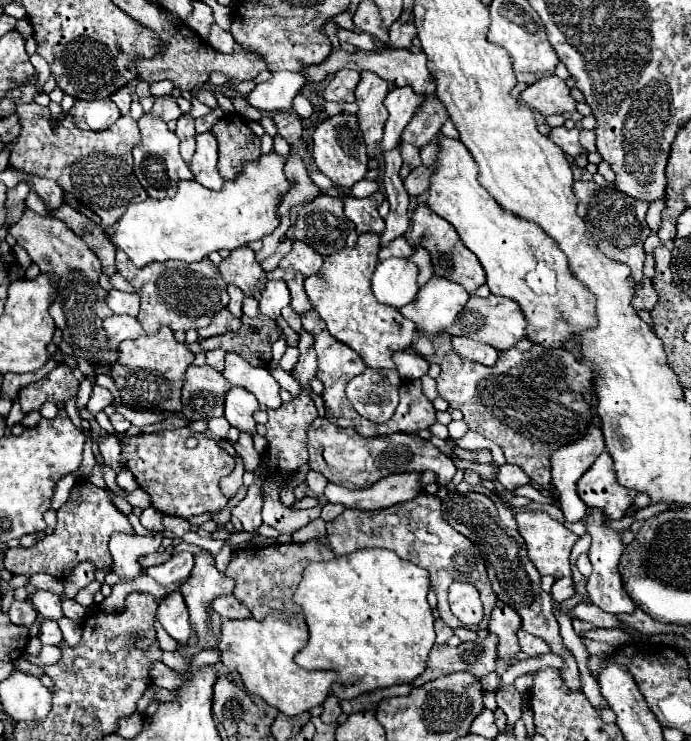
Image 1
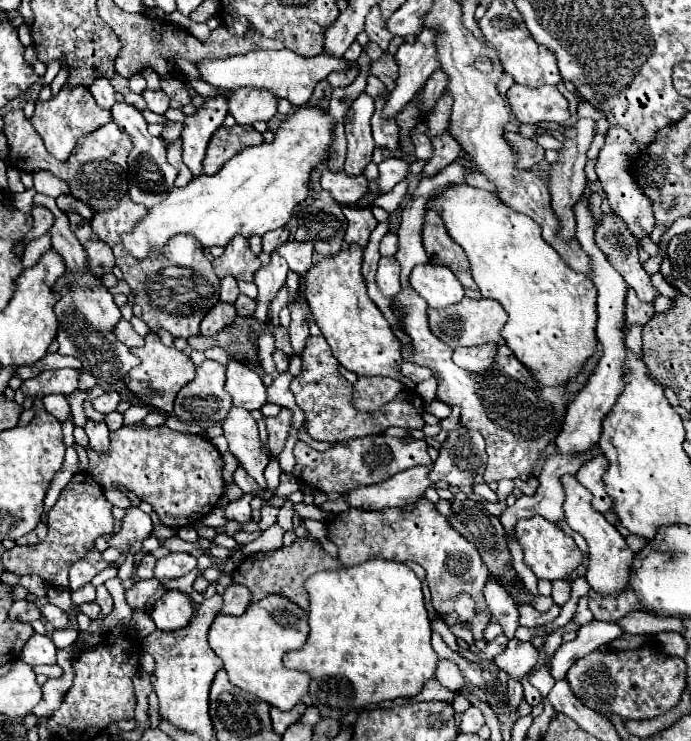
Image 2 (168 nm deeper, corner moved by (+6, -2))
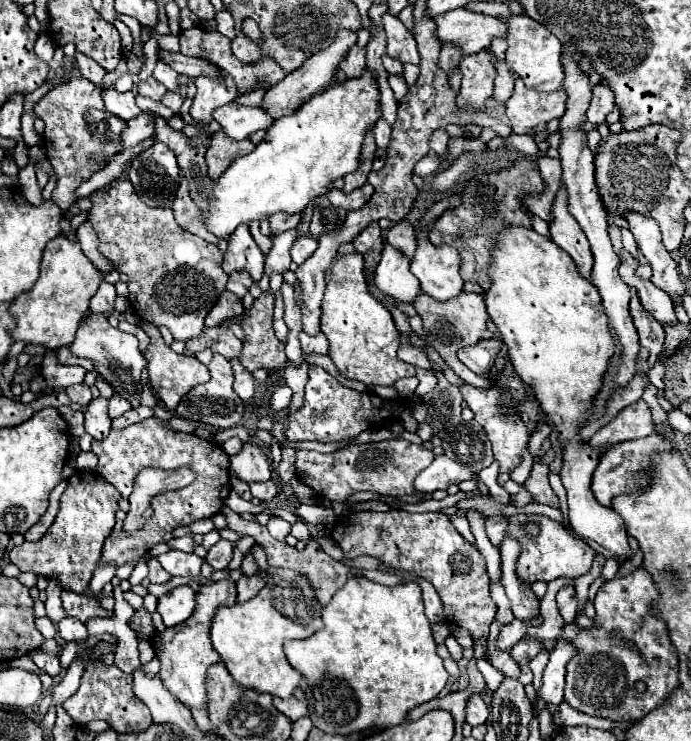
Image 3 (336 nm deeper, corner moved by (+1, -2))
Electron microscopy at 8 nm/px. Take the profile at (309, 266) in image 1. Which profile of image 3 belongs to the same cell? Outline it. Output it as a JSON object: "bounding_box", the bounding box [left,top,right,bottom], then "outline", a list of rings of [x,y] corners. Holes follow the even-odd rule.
{"bounding_box":[292,237,318,265],"outline":[[[298,237],[292,245],[292,261],[296,265],[302,265],[318,247],[318,241],[310,239],[310,237]]]}

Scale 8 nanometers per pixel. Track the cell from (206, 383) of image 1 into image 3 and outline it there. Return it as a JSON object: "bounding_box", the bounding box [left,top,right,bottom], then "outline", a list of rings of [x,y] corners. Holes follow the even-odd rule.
{"bounding_box":[176,353,244,429],"outline":[[[214,353],[214,359],[208,365],[210,369],[210,381],[204,385],[196,385],[194,389],[190,389],[186,393],[186,397],[182,397],[182,401],[176,407],[176,415],[188,421],[196,421],[196,423],[204,423],[204,425],[212,425],[216,429],[230,429],[236,427],[242,421],[242,413],[244,413],[244,403],[242,399],[238,399],[238,395],[234,395],[232,389],[232,369],[230,369],[230,361],[224,359],[222,355]]]}

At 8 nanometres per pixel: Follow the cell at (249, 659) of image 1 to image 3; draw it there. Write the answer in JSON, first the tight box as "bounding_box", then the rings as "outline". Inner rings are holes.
{"bounding_box":[210,561,322,699],"outline":[[[268,561],[258,565],[270,575],[266,587],[246,603],[218,607],[214,611],[210,639],[236,683],[260,693],[288,699],[298,687],[302,675],[288,663],[282,643],[286,639],[306,639],[320,631],[322,605],[314,595],[308,575],[294,569],[272,567]]]}

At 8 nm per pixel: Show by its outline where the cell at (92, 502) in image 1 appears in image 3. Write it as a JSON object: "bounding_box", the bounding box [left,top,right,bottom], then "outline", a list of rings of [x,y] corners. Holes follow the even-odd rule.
{"bounding_box":[10,471,120,593],"outline":[[[76,471],[68,479],[68,487],[62,493],[60,511],[52,523],[52,527],[46,531],[46,535],[36,541],[14,547],[10,551],[10,561],[20,571],[30,571],[34,575],[44,575],[48,579],[58,579],[62,583],[62,589],[82,593],[86,591],[94,569],[98,567],[98,559],[102,557],[102,543],[110,535],[116,523],[116,511],[118,511],[120,493],[106,483],[98,473],[94,471]]]}

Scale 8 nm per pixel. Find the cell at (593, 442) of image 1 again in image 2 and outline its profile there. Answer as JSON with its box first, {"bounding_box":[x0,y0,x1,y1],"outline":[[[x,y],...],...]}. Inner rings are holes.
{"bounding_box":[555,201,627,455],"outline":[[[579,201],[573,209],[575,209],[575,219],[577,219],[577,239],[579,239],[583,251],[593,259],[591,281],[597,287],[597,313],[599,313],[595,331],[597,331],[597,341],[603,347],[603,355],[601,355],[593,375],[583,385],[583,389],[577,391],[575,397],[571,399],[571,403],[567,405],[563,431],[555,439],[557,451],[563,453],[563,455],[581,455],[581,453],[589,453],[591,449],[595,449],[595,445],[597,445],[597,441],[601,437],[601,419],[603,419],[603,415],[607,415],[607,411],[617,401],[617,395],[623,391],[623,367],[621,367],[621,363],[623,363],[623,357],[625,357],[625,333],[623,333],[621,325],[623,325],[623,319],[625,319],[623,309],[625,309],[627,283],[609,265],[605,255],[597,249],[597,245],[593,241],[595,219],[591,217],[589,203],[587,201]]]}

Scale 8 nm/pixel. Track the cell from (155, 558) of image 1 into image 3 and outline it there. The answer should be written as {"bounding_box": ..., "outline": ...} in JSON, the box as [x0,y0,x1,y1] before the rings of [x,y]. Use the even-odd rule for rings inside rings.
{"bounding_box":[148,557,172,583],"outline":[[[150,557],[148,559],[148,569],[150,569],[150,573],[148,573],[150,583],[168,583],[172,579],[172,575],[162,569],[162,565],[158,563],[156,557]]]}

